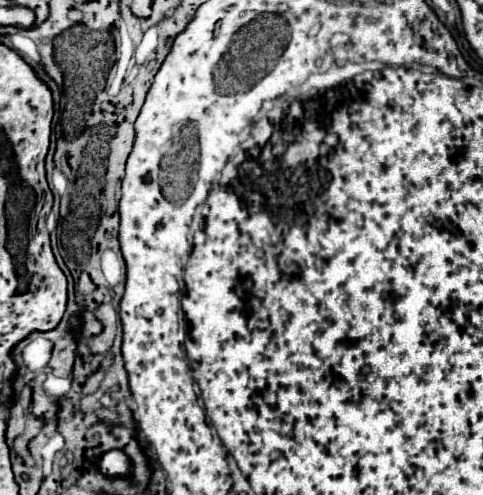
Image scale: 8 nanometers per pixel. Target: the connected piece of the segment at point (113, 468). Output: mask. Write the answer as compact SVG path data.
M112 450L112 454L104 454L100 460L98 460L98 466L100 470L112 478L112 476L128 476L130 472L130 464L128 464L128 458L124 458L124 454L120 454L120 450Z

